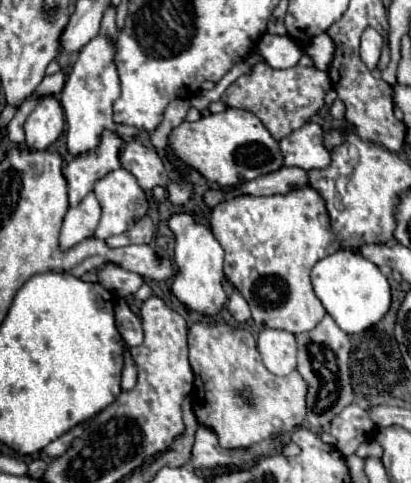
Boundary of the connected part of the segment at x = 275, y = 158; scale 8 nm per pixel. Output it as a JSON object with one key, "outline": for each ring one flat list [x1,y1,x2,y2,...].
{"outline":[[226,108,220,114,202,116,198,122,184,120,172,130,170,146,180,160,198,170,206,180,218,182,224,188,238,186,246,180,254,180,282,168,282,152,278,142,254,114,238,108]]}

